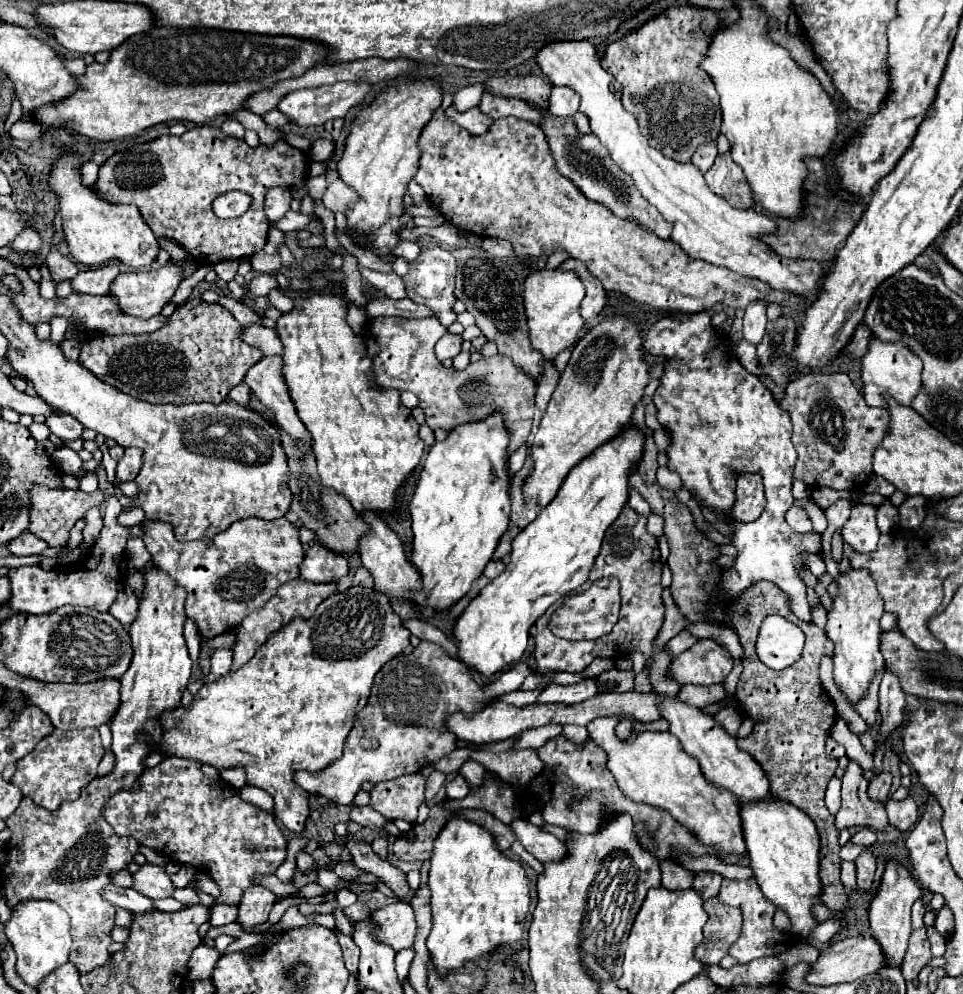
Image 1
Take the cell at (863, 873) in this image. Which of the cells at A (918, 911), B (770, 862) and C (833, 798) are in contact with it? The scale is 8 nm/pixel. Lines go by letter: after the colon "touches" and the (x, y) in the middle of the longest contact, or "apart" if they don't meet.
A: apart
B: apart
C: apart

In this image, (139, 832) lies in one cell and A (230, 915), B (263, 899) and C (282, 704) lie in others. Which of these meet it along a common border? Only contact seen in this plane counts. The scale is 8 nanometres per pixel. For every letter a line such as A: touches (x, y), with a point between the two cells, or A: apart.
A: touches (226, 903)
B: touches (243, 893)
C: touches (186, 758)

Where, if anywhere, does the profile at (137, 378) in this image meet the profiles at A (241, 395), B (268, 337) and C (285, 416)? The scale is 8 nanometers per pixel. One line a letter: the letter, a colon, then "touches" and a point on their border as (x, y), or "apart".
A: touches (232, 387)
B: touches (249, 344)
C: touches (252, 365)

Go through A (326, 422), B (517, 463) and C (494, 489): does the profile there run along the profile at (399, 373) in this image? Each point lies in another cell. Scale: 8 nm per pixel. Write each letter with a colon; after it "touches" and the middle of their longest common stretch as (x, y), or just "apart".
A: touches (372, 373)
B: touches (517, 448)
C: touches (483, 418)

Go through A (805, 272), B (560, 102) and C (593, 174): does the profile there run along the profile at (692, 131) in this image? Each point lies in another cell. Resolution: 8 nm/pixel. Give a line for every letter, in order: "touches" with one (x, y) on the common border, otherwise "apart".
A: touches (646, 137)
B: apart
C: apart

